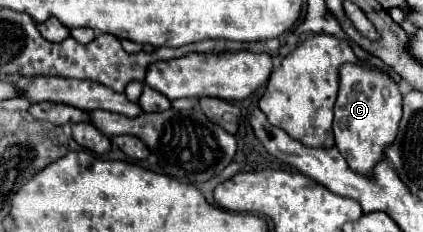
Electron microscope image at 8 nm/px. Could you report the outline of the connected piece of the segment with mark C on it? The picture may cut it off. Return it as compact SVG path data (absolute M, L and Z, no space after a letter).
M364 63L364 65L342 65L340 69L340 93L334 105L334 137L336 147L348 161L348 167L364 177L374 175L376 163L384 159L384 151L398 133L402 117L402 95L398 85L388 73Z

